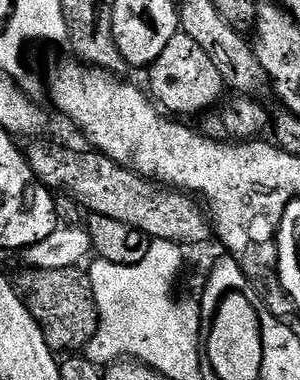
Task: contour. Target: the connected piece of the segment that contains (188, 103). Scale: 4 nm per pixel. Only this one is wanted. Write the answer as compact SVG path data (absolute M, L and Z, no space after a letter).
M180 30L175 38L167 42L167 50L163 50L163 54L159 54L159 58L155 58L155 62L149 65L147 75L150 88L148 91L152 99L166 113L176 114L181 118L189 118L185 116L193 116L196 112L208 113L214 107L212 104L220 98L221 92L226 91L219 70L215 70L215 62L211 62L207 54L203 54L203 49L199 42L195 42L195 38Z

